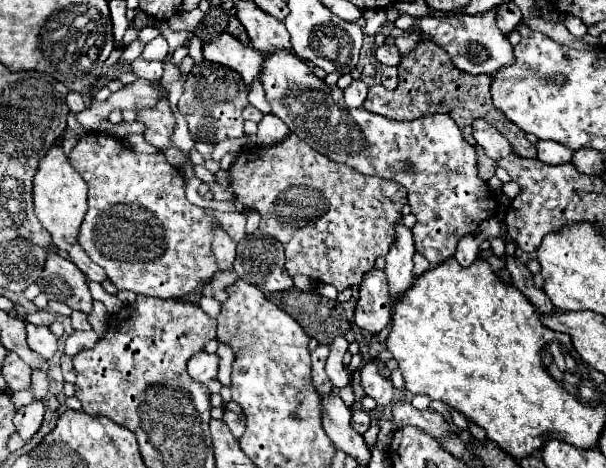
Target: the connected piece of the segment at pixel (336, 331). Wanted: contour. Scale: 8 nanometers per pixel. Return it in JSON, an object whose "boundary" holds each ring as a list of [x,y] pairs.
{"boundary":[[[289,289],[285,293],[269,293],[267,299],[287,311],[305,329],[305,333],[321,345],[331,345],[337,335],[343,335],[351,327],[341,303],[317,293]]]}

